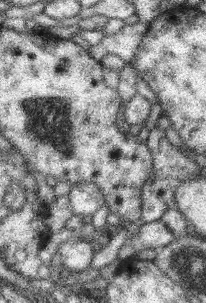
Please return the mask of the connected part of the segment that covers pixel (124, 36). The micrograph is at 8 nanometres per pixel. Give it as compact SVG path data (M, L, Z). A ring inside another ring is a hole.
M138 22L135 25L124 25L117 33L105 36L100 43L92 45L88 52L99 62L102 61L104 55L111 53L129 64L134 59L147 29L148 23Z

